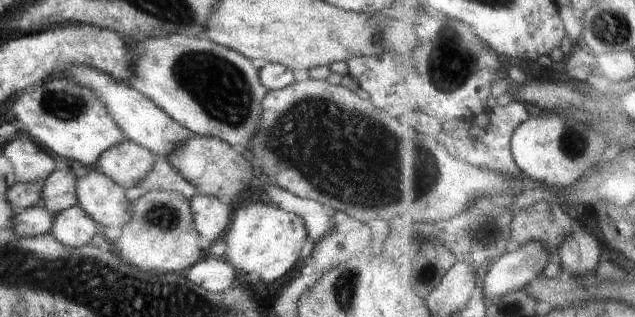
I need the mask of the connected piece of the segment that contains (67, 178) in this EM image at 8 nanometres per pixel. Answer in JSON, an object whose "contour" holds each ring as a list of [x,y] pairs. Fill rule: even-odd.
{"contour":[[[60,165],[42,185],[42,204],[48,211],[59,214],[78,203],[76,199],[76,175],[65,165]]]}

